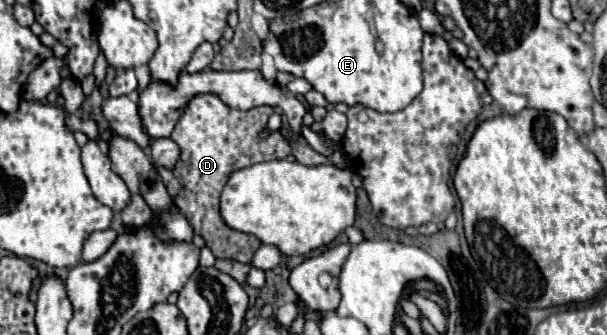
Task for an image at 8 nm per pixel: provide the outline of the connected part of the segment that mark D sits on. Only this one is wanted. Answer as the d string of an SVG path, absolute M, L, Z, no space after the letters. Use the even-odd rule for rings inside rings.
M196 95L184 115L180 117L178 125L172 131L172 139L180 145L182 153L174 167L174 175L178 175L182 189L176 197L176 205L194 225L194 233L200 235L206 245L212 249L216 257L234 259L240 263L250 263L256 249L262 245L260 239L254 235L232 231L224 219L220 219L220 191L224 183L232 175L232 171L250 167L254 163L272 161L272 159L290 159L292 149L290 143L282 137L280 131L270 131L266 139L262 139L262 131L268 129L266 121L272 115L272 107L262 105L248 111L230 109L222 103L216 95Z

